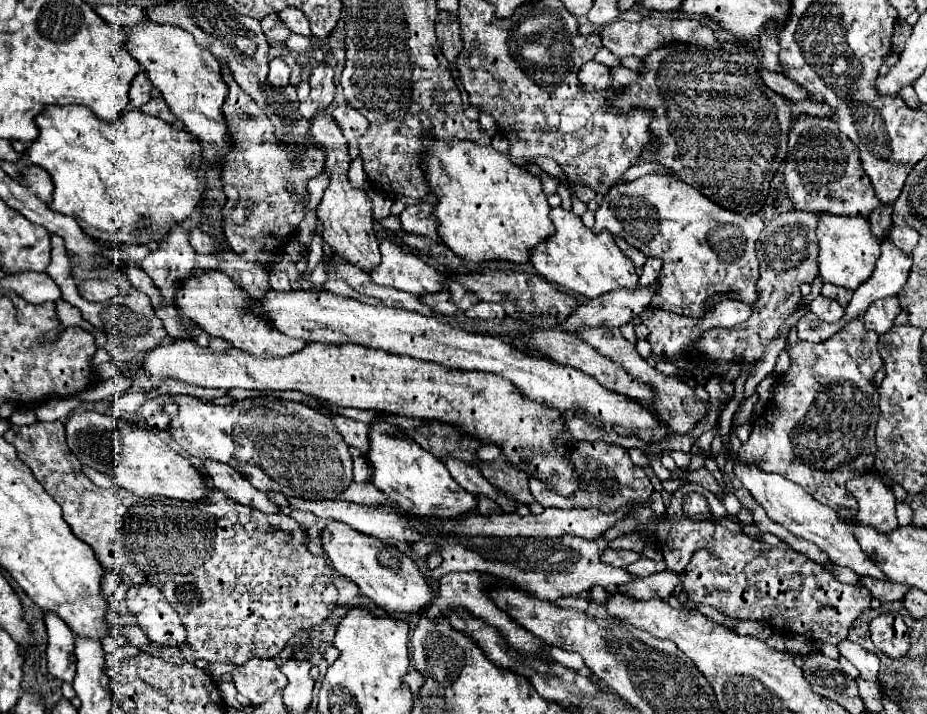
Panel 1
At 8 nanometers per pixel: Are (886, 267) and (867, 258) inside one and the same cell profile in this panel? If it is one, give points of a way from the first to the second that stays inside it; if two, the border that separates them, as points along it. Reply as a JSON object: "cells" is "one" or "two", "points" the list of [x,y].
{"cells":"two","points":[[853,291],[857,290],[863,282],[866,282],[875,271],[877,260],[881,257],[881,241]]}

